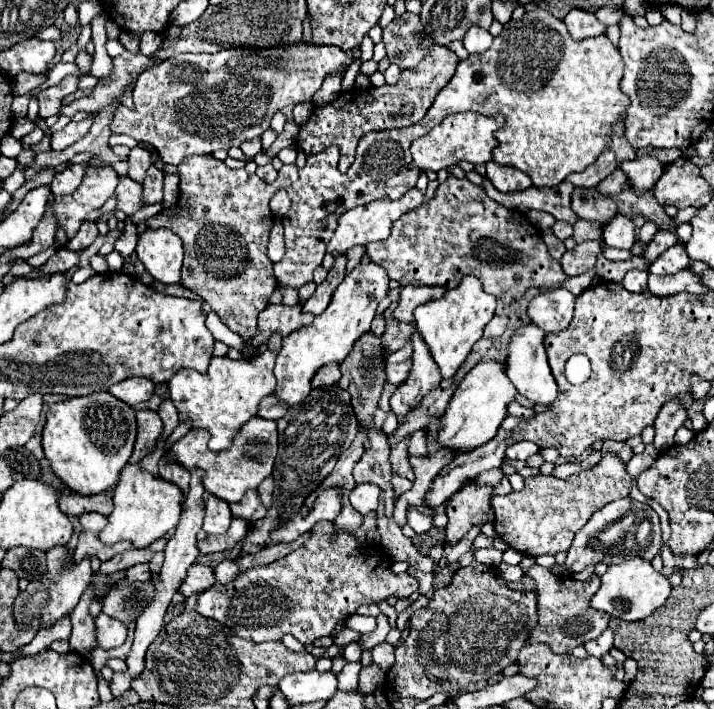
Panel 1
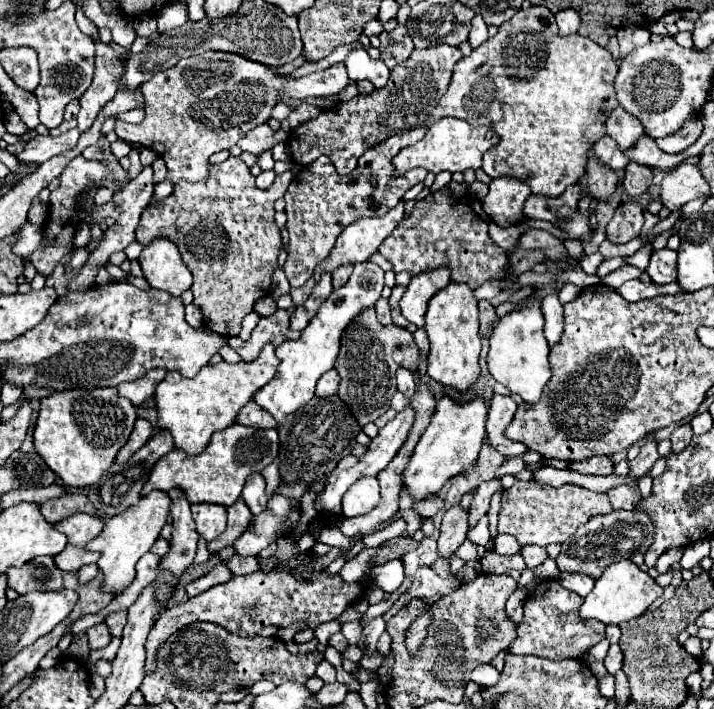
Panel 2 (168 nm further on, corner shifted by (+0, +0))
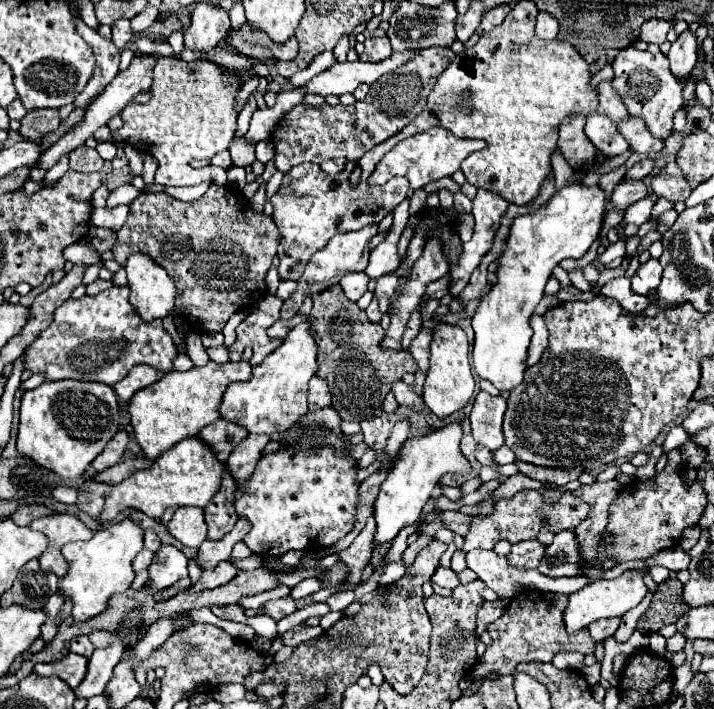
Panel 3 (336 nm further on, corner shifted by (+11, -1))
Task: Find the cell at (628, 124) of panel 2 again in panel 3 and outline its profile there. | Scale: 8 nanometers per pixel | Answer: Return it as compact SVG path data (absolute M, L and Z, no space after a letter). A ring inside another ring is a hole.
M606 80L606 82L598 84L598 108L596 110L598 110L598 114L610 116L616 124L620 120L628 118L624 102L620 100L620 94L612 88L612 80Z

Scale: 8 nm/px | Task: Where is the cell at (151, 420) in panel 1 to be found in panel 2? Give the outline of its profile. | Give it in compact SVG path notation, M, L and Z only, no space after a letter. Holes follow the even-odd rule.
M137 419L133 433L131 433L131 437L129 437L127 445L119 451L119 455L117 455L115 463L117 463L117 465L123 465L123 463L125 463L125 461L135 453L135 451L139 451L139 449L147 443L147 439L151 437L151 433L153 433L151 423L149 423L147 419Z

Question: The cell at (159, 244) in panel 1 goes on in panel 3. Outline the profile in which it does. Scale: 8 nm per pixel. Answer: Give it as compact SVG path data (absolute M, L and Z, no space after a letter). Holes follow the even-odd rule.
M132 254L126 262L130 304L144 322L166 318L174 310L174 280L164 268L144 254Z

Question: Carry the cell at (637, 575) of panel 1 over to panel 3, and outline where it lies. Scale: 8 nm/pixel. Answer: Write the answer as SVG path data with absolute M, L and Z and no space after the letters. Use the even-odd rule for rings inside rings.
M626 570L622 576L614 580L596 580L578 592L568 596L568 604L564 608L564 626L568 634L574 634L582 628L588 628L592 622L602 620L602 618L614 618L614 616L624 616L630 608L638 606L642 598L646 596L646 584L642 580L640 570Z

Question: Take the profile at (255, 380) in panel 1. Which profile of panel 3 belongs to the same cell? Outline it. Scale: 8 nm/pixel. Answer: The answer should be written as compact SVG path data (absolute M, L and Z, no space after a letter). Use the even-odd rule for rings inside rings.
M248 348L244 350L240 362L226 362L226 364L208 362L202 368L194 366L186 372L168 372L156 384L138 390L128 402L128 414L130 424L134 428L134 438L142 448L142 452L146 454L146 458L156 460L162 452L170 450L180 440L196 436L206 424L218 420L220 418L218 406L228 384L248 380L252 376L252 366L248 362L250 356L252 350Z

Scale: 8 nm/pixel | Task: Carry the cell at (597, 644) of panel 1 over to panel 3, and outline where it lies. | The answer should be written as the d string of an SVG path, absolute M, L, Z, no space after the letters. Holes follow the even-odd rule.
M608 618L608 620L598 620L598 622L594 622L594 624L590 624L590 634L592 634L592 638L594 640L598 640L598 642L602 642L604 638L608 638L608 636L612 636L614 632L616 632L616 628L618 628L618 624L622 622L622 618Z

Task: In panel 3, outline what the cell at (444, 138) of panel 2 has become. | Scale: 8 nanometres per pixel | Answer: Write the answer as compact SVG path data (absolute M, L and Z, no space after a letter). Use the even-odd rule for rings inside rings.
M430 128L426 132L420 132L416 136L410 136L396 144L388 154L382 156L382 160L376 164L376 170L370 174L370 184L386 184L392 176L404 176L410 182L412 190L422 188L424 184L432 180L440 180L444 176L452 176L456 170L460 170L460 162L476 150L482 150L486 146L484 140L458 140L452 132L444 128Z

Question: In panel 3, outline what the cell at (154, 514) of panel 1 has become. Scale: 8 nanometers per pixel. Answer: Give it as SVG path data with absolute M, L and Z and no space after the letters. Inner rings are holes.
M130 518L118 524L110 524L94 532L88 542L72 542L62 548L62 556L68 562L68 572L60 578L58 594L64 600L72 600L72 620L84 622L106 610L110 596L126 592L134 582L132 560L142 550L144 530Z

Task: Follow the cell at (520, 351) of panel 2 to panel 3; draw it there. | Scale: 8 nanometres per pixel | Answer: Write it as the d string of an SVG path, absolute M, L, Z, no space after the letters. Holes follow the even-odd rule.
M570 184L560 188L542 208L532 214L516 216L504 250L496 258L496 284L480 300L474 316L474 372L492 382L498 390L516 388L526 370L526 352L532 338L530 316L542 300L550 272L562 258L582 258L600 236L606 216L606 192L600 186Z

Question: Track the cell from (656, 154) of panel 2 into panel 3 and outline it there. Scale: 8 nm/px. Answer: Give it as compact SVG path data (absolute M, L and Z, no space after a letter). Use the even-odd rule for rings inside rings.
M628 118L628 120L622 120L618 124L618 130L624 134L624 138L630 142L630 148L634 152L640 152L640 154L656 154L662 150L662 140L656 140L650 132L648 132L648 126L638 120L638 118Z

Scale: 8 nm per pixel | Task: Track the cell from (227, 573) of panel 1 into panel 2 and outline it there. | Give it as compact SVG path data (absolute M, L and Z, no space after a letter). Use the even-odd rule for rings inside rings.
M233 555L229 561L225 561L225 565L229 567L229 571L233 571L233 575L253 573L261 567L257 557L241 557L241 555Z

